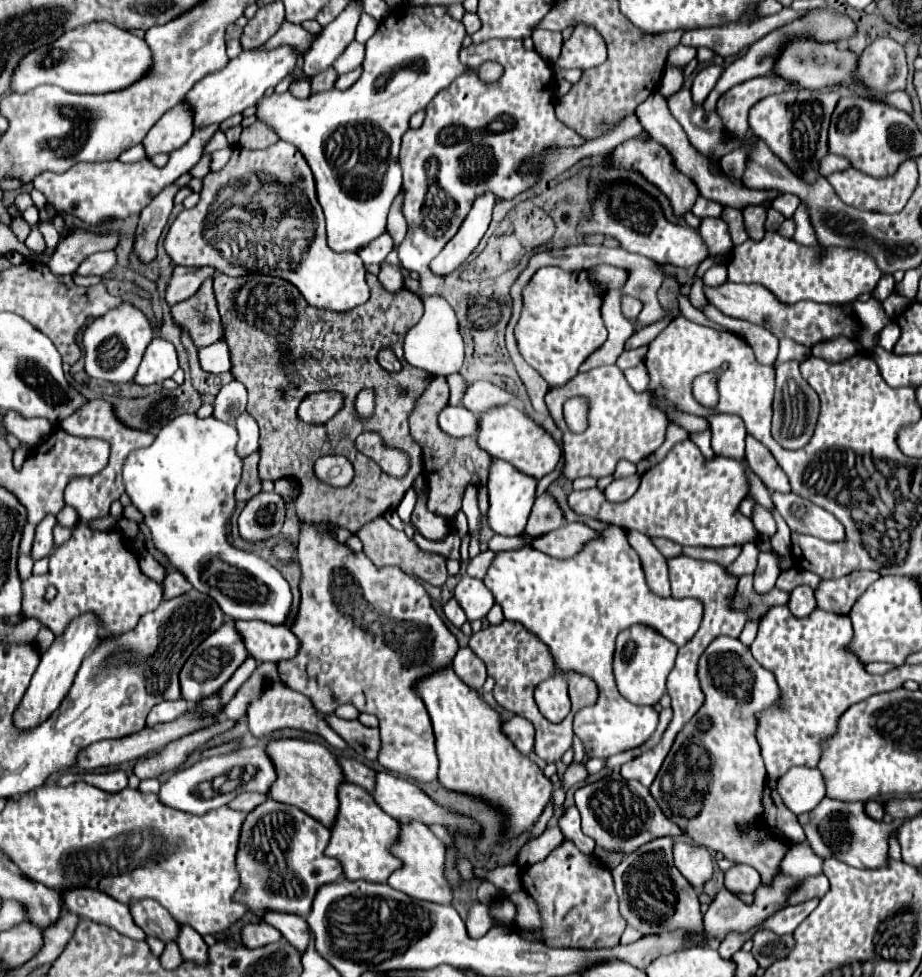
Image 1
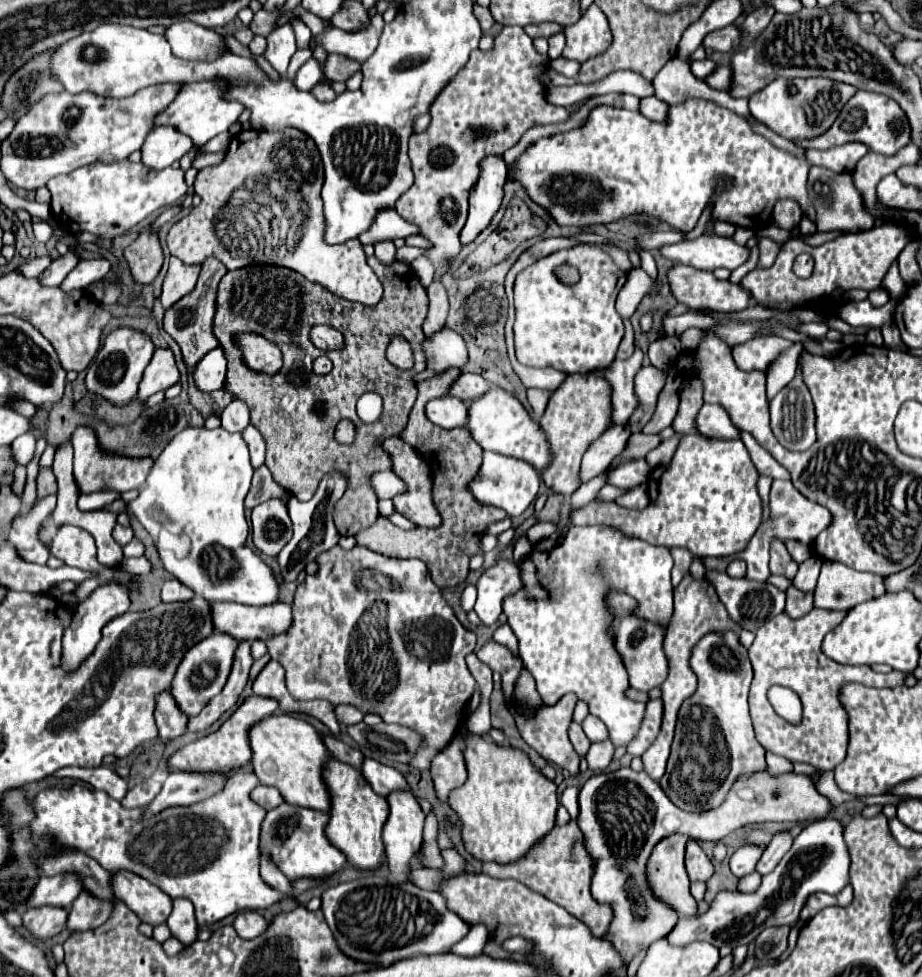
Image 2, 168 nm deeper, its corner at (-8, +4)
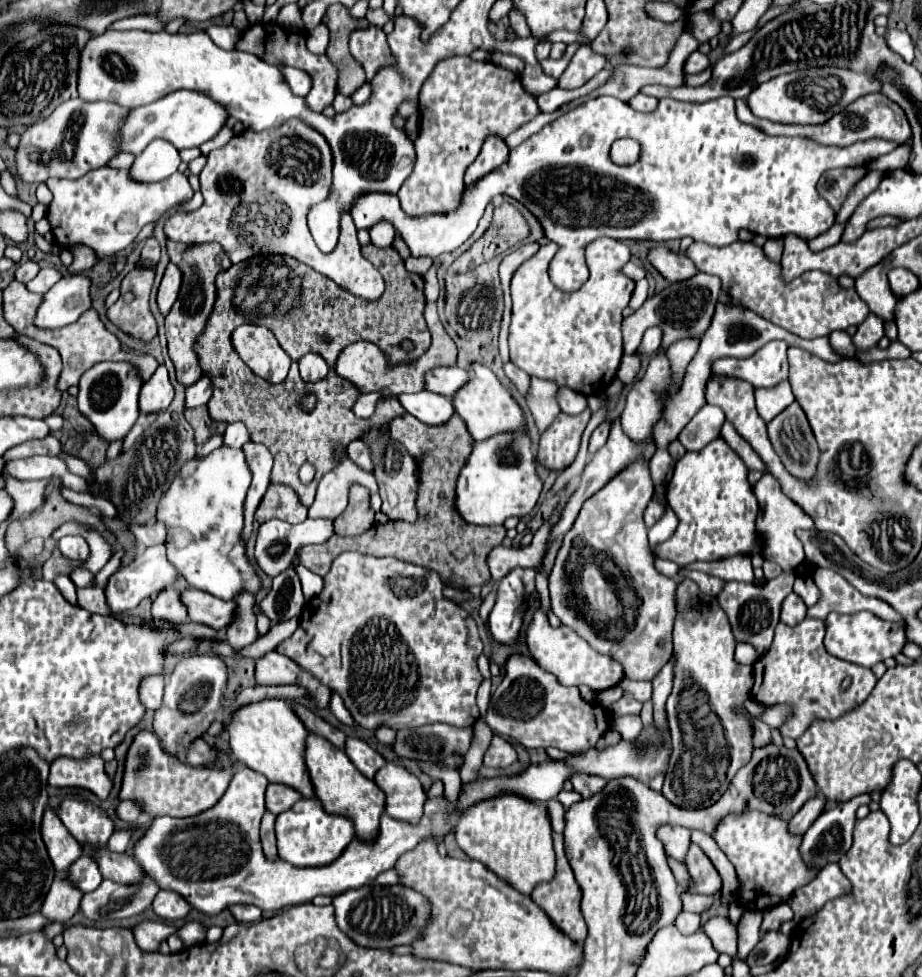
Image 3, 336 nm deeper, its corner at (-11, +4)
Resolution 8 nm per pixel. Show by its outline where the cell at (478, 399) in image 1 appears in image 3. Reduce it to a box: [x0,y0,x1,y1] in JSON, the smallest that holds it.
[424,365,468,397]

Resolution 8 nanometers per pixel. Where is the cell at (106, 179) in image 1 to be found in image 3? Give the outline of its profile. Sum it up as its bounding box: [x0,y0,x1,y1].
[46,167,192,261]

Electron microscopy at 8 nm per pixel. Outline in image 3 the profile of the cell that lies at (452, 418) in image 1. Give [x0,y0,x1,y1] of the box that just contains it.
[398,391,454,425]

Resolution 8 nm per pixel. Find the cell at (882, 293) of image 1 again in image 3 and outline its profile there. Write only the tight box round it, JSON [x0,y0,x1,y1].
[852,315,884,349]

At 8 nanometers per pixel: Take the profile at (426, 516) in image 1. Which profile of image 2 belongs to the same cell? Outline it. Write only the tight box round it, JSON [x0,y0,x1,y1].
[383,439,441,527]

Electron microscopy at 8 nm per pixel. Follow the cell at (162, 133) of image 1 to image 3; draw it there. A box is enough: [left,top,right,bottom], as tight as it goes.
[130,141,180,183]

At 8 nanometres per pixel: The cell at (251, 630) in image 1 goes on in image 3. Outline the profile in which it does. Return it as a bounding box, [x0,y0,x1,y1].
[180,589,236,629]

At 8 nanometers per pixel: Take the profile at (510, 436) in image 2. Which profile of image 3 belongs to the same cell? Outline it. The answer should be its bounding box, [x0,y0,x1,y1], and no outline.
[452,363,524,441]

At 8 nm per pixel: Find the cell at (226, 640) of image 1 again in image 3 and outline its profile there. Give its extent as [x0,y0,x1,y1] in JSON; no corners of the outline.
[152,655,226,757]

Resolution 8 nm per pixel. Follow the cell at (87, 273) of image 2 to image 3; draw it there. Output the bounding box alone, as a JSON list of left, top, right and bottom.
[34,273,90,329]

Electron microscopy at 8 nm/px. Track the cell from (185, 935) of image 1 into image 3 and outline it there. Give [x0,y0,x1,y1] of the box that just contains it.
[152,891,190,921]

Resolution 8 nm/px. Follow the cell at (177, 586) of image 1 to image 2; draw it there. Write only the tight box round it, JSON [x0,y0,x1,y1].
[161,579,193,603]

